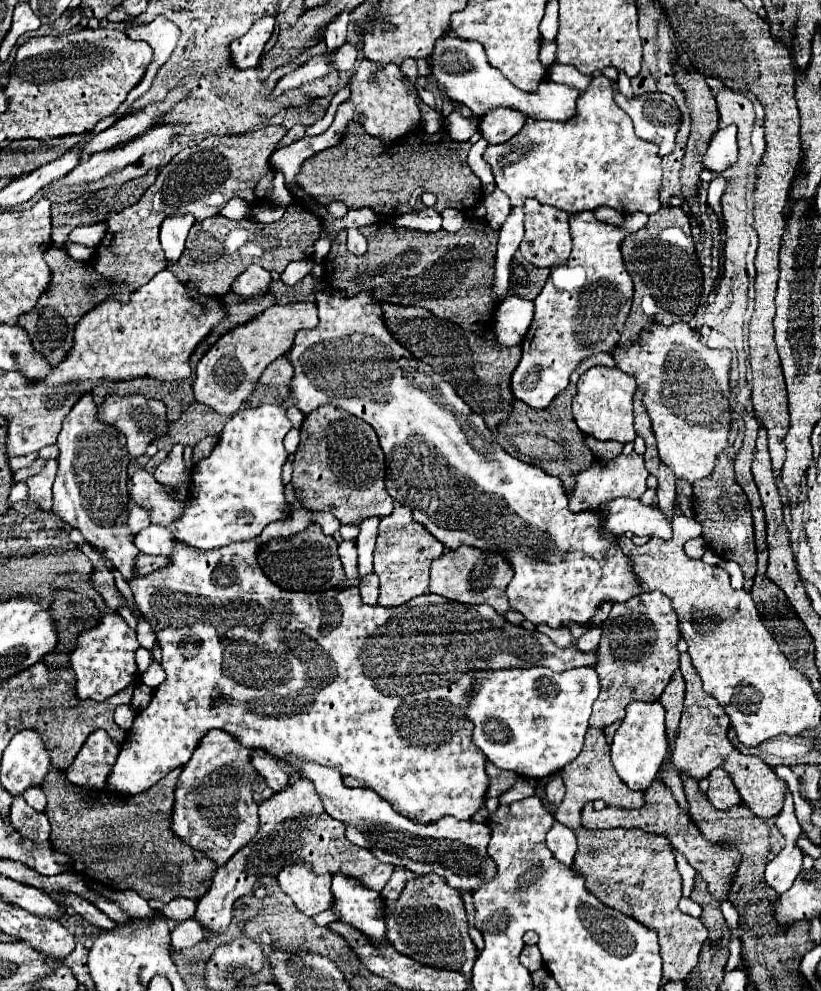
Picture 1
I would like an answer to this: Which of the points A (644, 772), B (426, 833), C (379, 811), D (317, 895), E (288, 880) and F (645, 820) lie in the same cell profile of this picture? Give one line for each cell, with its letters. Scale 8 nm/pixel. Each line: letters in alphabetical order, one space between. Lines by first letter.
A
B C
D E
F

